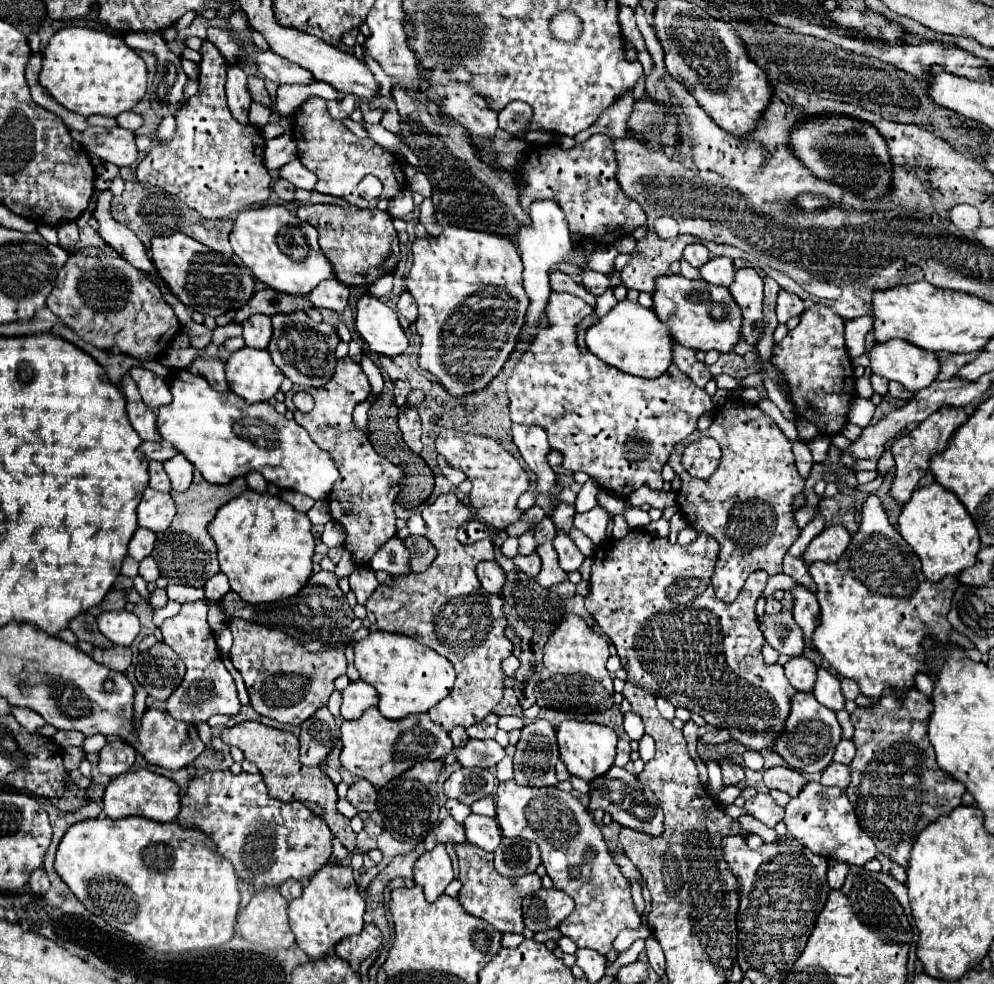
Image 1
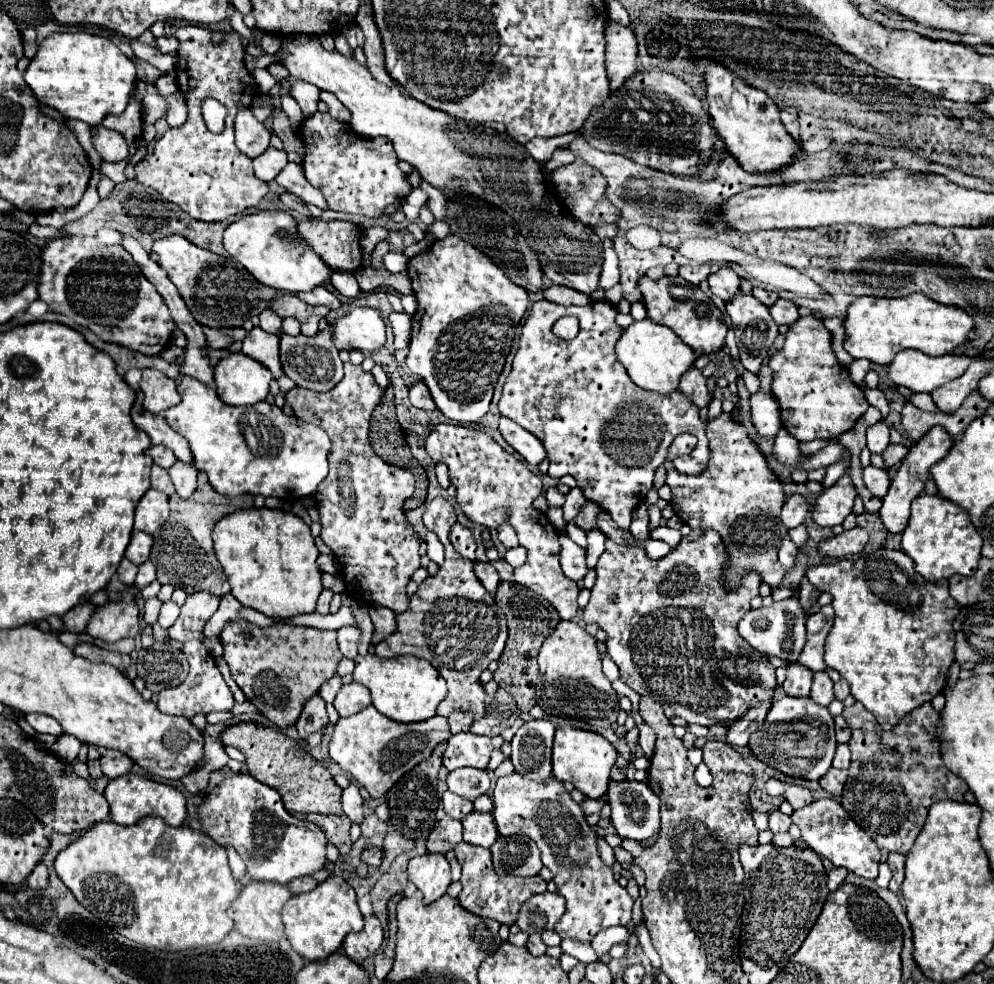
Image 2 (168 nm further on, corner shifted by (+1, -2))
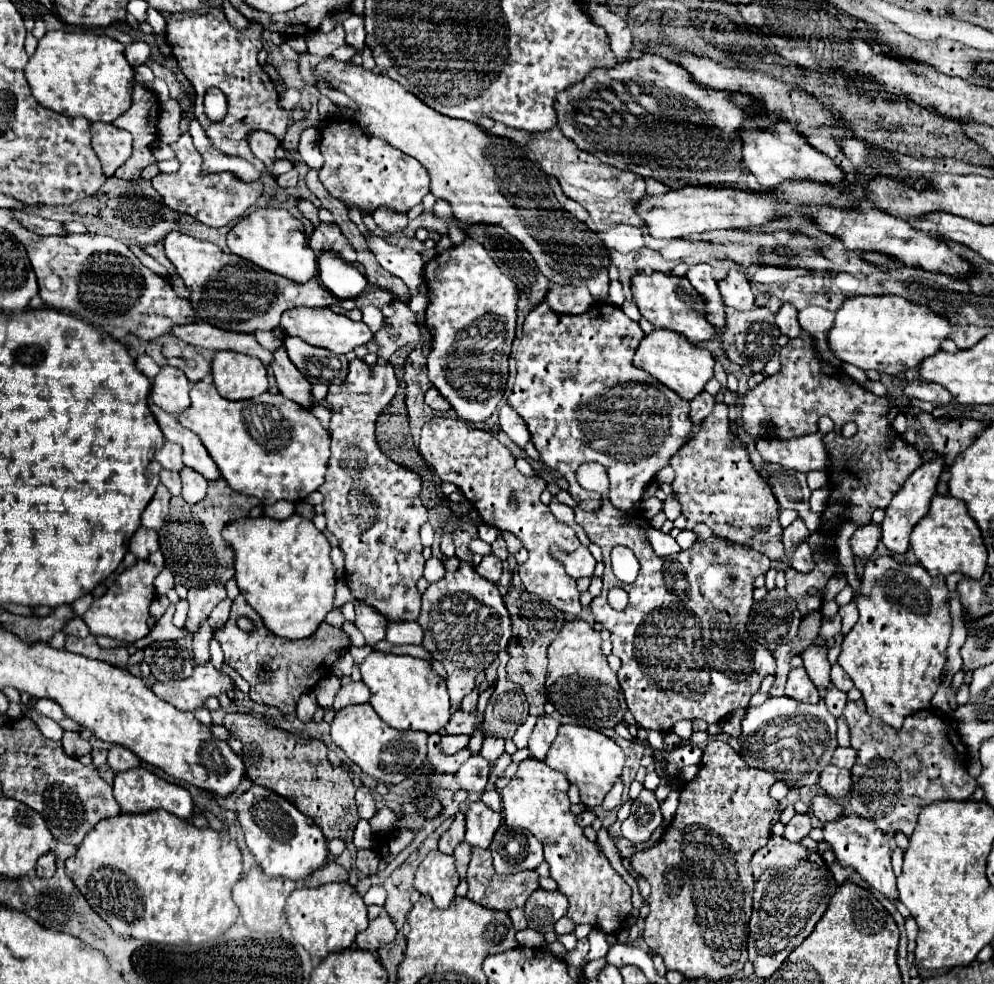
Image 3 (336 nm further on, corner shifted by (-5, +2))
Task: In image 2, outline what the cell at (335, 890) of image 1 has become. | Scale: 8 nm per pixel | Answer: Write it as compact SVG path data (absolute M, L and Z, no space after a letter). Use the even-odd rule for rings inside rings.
M340 874L326 878L306 894L292 896L282 908L282 922L292 948L310 962L328 958L340 948L346 934L360 932L364 926L362 914L356 904L356 892Z

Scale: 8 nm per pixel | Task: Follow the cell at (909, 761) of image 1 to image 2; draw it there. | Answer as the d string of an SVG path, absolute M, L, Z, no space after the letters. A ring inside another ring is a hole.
M860 702L844 708L842 716L852 728L852 738L848 742L852 764L840 802L880 850L906 856L926 822L928 808L940 800L960 802L968 790L962 778L952 774L946 766L942 768L940 742L934 732L940 714L930 702L922 704L904 716L890 732L882 730Z

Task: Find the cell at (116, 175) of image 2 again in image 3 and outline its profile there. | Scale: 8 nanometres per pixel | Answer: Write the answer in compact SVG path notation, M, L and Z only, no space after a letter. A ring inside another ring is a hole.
M134 82L132 106L112 122L116 128L128 130L134 138L132 158L128 158L126 164L118 168L118 172L114 174L116 178L138 180L142 170L148 164L156 162L156 158L152 158L150 146L158 140L158 116L160 104L156 100L156 94L150 88Z

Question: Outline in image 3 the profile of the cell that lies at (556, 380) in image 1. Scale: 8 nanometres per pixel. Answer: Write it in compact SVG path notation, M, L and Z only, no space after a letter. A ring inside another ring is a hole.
M542 302L526 316L516 352L518 374L508 404L524 418L540 462L568 480L568 492L576 502L602 498L598 492L586 492L576 482L580 464L600 462L610 478L610 502L622 512L636 512L646 484L652 482L656 472L686 444L686 434L692 428L688 416L690 404L662 382L654 380L654 376L634 368L634 352L642 338L644 332L638 322L632 322L620 308L610 304L596 304L578 316L560 316Z

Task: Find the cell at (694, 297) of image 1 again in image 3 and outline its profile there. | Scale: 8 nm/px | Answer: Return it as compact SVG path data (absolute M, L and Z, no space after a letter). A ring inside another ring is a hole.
M654 272L650 276L638 274L632 280L632 296L634 296L636 306L640 308L640 314L648 322L652 322L654 328L664 328L664 330L678 332L678 334L686 336L686 340L692 342L692 344L700 344L704 340L710 340L716 334L714 328L704 320L704 300L694 294L692 286L686 278L660 274L660 272ZM684 298L692 298L692 302L682 304L680 300L684 300Z

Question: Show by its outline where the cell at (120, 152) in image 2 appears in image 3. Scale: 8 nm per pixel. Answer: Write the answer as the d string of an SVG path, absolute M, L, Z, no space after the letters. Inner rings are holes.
M94 122L90 126L92 150L96 152L106 176L112 176L132 154L132 136L126 130L118 130L106 122Z

